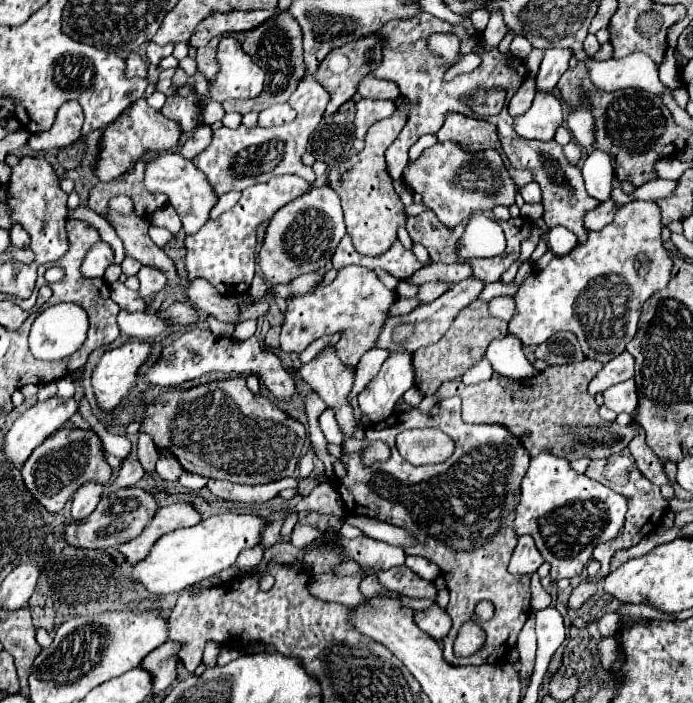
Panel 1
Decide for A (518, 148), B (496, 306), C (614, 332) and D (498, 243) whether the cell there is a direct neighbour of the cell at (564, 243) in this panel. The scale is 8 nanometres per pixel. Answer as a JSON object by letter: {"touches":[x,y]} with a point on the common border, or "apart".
{"A":{"touches":[567,229]},"B":"apart","C":{"touches":[565,253]},"D":"apart"}

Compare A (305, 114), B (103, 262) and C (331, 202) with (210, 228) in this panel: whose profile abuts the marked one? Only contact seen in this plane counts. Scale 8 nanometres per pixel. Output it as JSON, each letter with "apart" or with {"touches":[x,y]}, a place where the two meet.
{"A":{"touches":[280,175]},"B":"apart","C":{"touches":[291,201]}}

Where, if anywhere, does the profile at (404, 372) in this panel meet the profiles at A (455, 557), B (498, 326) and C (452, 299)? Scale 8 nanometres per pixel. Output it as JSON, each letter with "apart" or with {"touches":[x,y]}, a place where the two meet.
{"A":{"touches":[383,419]},"B":{"touches":[413,369]},"C":{"touches":[402,348]}}

